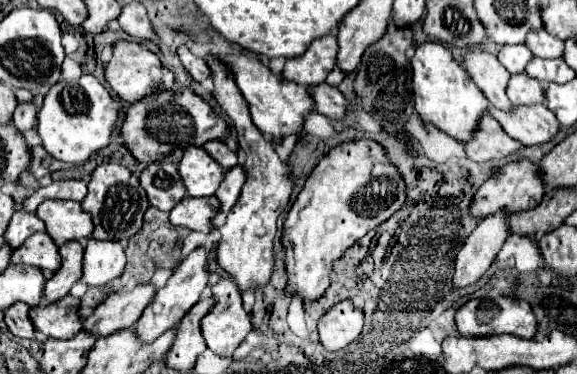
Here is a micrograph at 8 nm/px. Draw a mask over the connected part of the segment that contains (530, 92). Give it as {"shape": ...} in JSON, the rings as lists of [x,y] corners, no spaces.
{"shape":[[[514,74],[508,82],[508,98],[514,106],[530,106],[544,102],[544,84],[528,74]]]}

